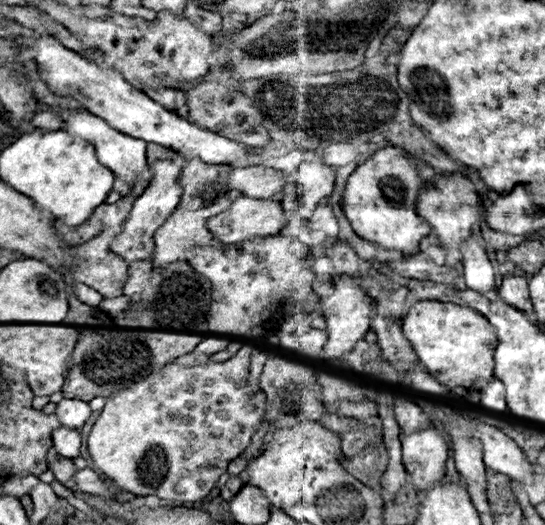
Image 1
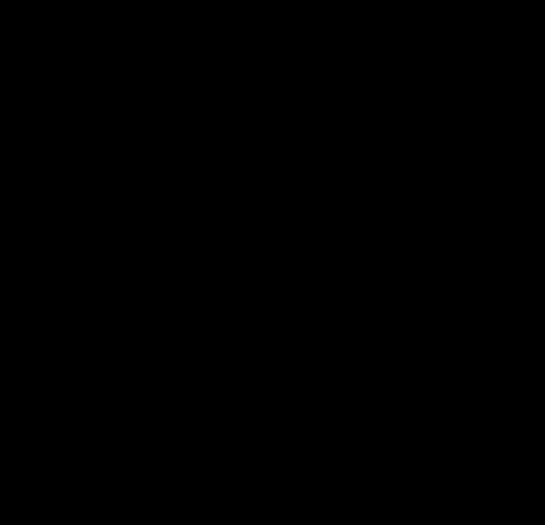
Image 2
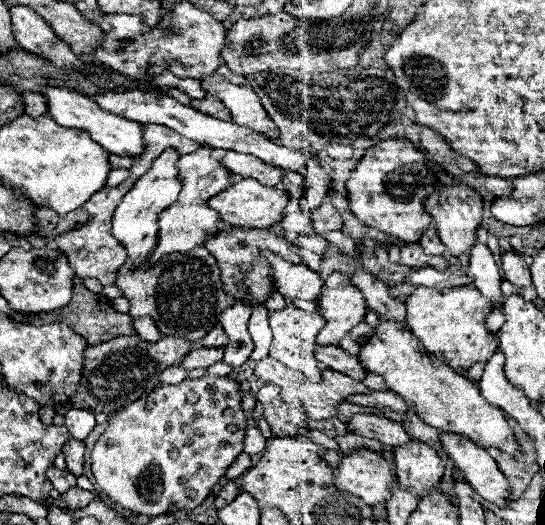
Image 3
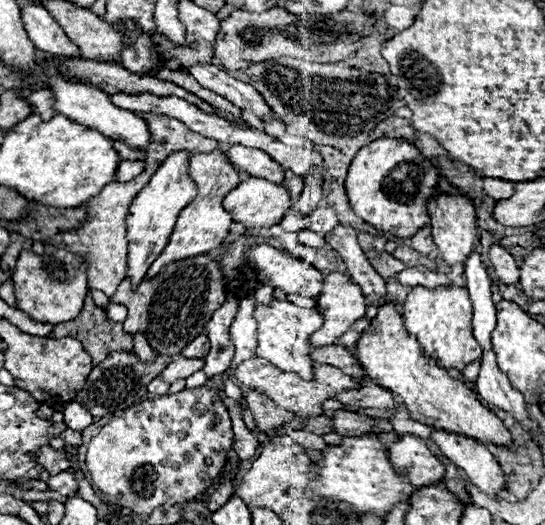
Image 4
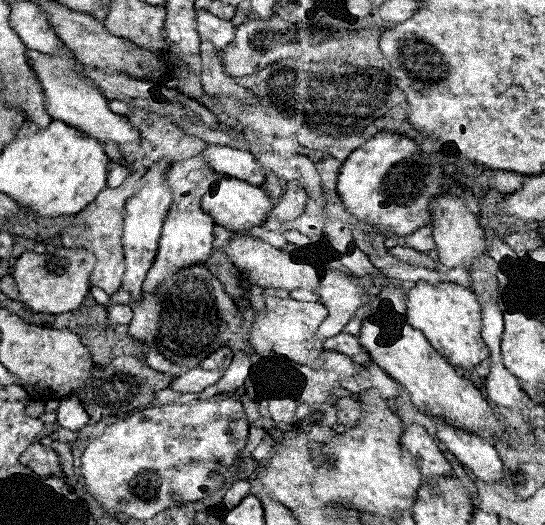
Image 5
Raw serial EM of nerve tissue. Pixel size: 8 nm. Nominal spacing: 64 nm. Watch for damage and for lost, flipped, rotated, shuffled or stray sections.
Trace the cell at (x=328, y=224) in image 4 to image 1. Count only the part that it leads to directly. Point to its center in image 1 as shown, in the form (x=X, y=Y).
(x=324, y=218)

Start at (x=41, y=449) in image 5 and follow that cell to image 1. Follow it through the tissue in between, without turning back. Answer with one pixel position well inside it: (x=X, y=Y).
(x=63, y=468)

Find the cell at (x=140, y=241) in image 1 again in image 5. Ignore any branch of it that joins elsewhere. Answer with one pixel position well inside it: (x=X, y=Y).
(x=146, y=214)

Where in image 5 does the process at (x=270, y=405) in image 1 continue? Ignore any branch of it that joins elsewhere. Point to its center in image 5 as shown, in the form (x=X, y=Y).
(x=282, y=409)

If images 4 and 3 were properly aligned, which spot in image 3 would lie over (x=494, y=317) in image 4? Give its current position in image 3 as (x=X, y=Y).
(x=506, y=315)

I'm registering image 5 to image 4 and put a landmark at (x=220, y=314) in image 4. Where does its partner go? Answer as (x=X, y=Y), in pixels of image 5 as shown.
(x=236, y=324)

